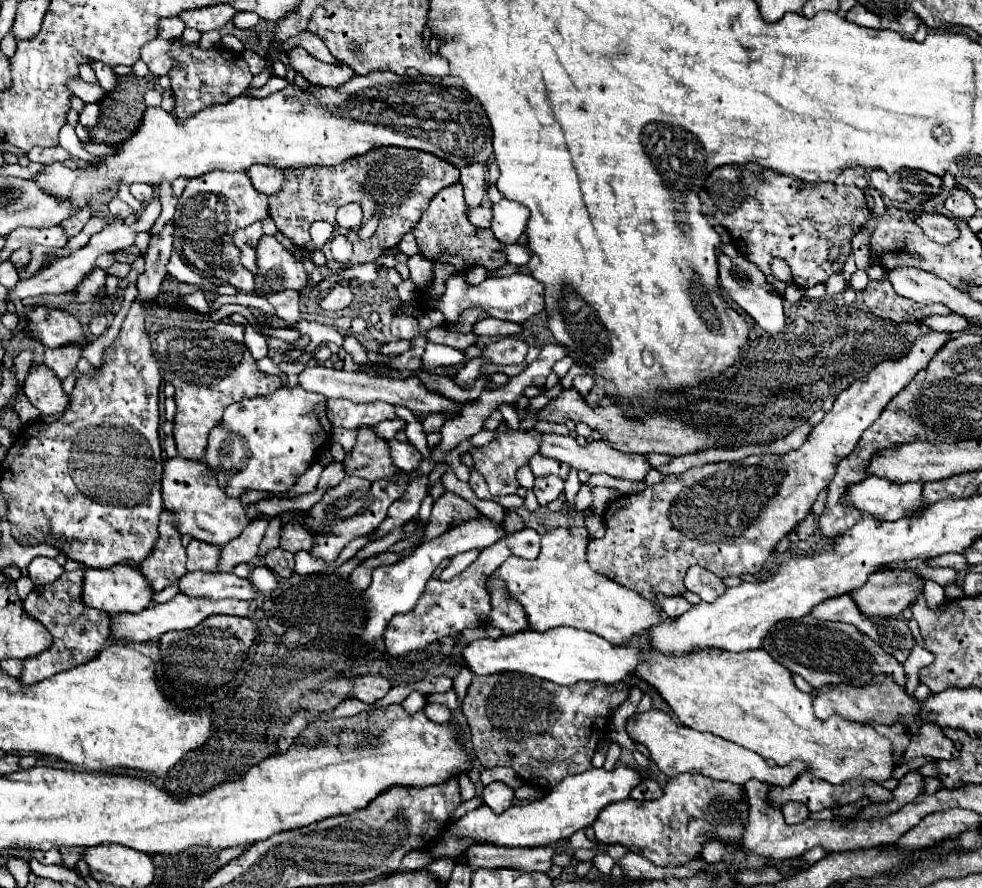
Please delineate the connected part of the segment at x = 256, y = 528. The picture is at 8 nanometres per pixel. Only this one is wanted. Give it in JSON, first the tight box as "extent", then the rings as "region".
{"extent":[217,516,269,572],"region":[[[267,516],[253,518],[239,538],[221,546],[217,572],[233,572],[233,566],[251,562],[257,556],[257,550],[259,550],[263,534],[267,530],[267,524],[269,524]]]}

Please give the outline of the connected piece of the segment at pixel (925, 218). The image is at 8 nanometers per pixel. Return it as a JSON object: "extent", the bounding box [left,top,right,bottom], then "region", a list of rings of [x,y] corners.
{"extent":[915,214,959,244],"region":[[[921,214],[919,218],[915,218],[915,222],[933,242],[949,244],[949,242],[959,238],[959,230],[957,230],[955,222],[951,218],[947,218],[947,216],[941,216],[941,214]]]}

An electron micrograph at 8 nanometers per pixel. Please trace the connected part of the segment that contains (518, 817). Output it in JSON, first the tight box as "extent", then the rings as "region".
{"extent":[449,766,647,846],"region":[[[617,766],[609,772],[605,768],[591,768],[583,774],[567,776],[543,800],[533,800],[527,806],[511,806],[499,816],[489,806],[479,806],[477,810],[465,814],[461,820],[451,824],[449,832],[455,836],[471,836],[495,846],[553,844],[553,842],[571,838],[577,830],[591,826],[605,806],[627,800],[631,790],[639,786],[645,778],[647,778],[645,774],[627,766]]]}

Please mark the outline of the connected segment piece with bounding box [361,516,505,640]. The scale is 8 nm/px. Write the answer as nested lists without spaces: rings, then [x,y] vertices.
[[[475,518],[471,522],[465,522],[457,528],[447,530],[445,534],[441,534],[439,538],[427,540],[421,546],[417,546],[415,554],[405,556],[403,560],[399,560],[393,566],[379,566],[373,570],[373,582],[365,592],[365,614],[367,614],[367,622],[363,626],[363,634],[361,638],[365,640],[377,640],[383,636],[387,622],[397,614],[397,612],[407,612],[413,610],[415,602],[419,600],[419,596],[423,594],[423,588],[427,584],[427,580],[433,576],[435,568],[443,562],[443,560],[451,560],[453,556],[467,552],[467,550],[483,550],[487,546],[491,546],[491,542],[497,542],[501,536],[505,536],[503,526],[495,526],[489,518]]]

